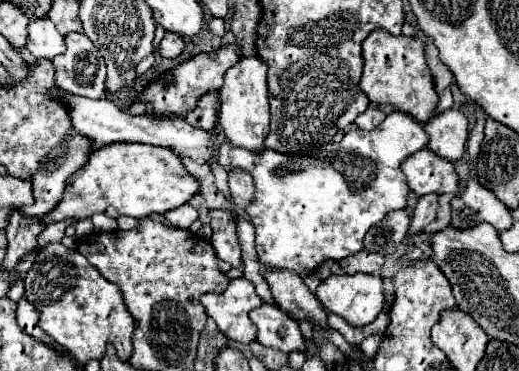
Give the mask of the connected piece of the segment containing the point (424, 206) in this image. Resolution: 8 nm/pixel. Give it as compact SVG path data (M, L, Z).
M422 196L414 208L412 222L404 240L408 242L412 236L422 232L424 226L428 226L436 218L436 210L438 210L438 196Z

